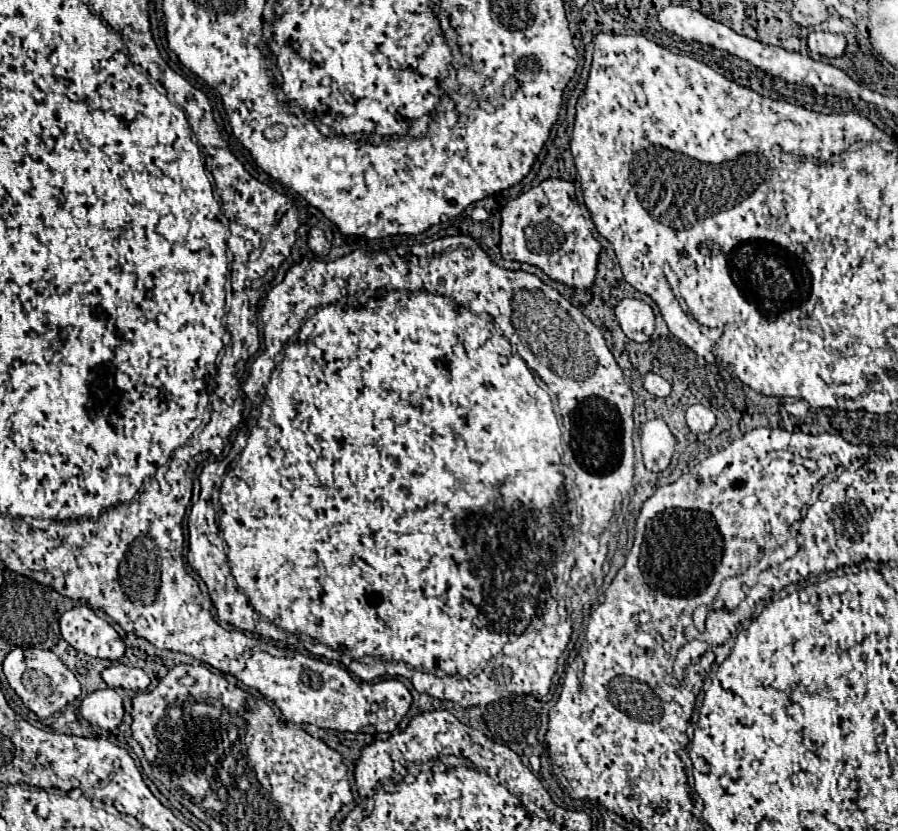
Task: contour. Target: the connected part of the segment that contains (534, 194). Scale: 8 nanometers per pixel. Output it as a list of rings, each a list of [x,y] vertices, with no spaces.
[[[545,180],[519,198],[507,202],[501,210],[501,254],[505,260],[517,260],[539,266],[551,280],[563,282],[575,290],[585,290],[593,284],[597,274],[597,260],[601,252],[601,244],[593,236],[593,230],[587,220],[587,210],[583,200],[575,194],[575,186],[565,180]]]

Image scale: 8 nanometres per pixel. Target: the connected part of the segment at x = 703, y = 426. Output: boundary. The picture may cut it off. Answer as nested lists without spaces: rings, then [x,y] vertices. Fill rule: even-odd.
[[[695,404],[695,406],[689,406],[687,412],[687,424],[689,424],[689,430],[691,432],[709,432],[713,426],[715,426],[715,414],[711,412],[711,408],[703,406],[703,404]]]

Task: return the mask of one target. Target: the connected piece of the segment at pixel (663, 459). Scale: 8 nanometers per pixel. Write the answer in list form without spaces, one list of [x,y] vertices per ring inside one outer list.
[[[649,420],[641,428],[641,450],[643,450],[643,462],[647,470],[661,472],[669,466],[673,456],[675,438],[665,424],[665,420]]]

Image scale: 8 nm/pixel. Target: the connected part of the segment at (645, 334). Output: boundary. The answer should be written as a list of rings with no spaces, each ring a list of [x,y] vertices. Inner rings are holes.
[[[623,298],[615,308],[617,322],[625,336],[635,342],[647,342],[655,330],[655,316],[649,304],[635,300],[635,298]]]

